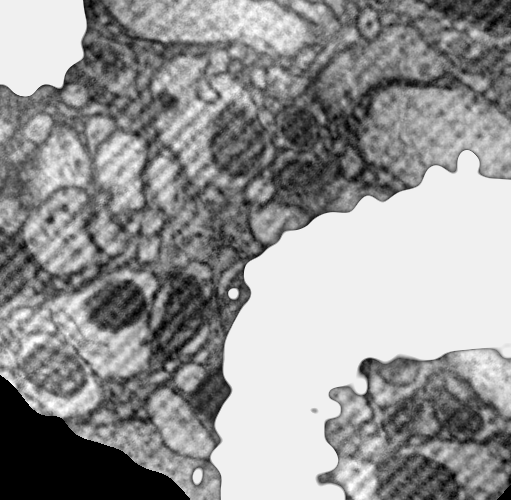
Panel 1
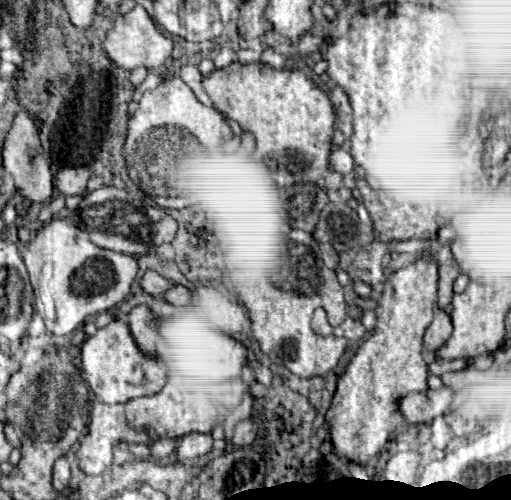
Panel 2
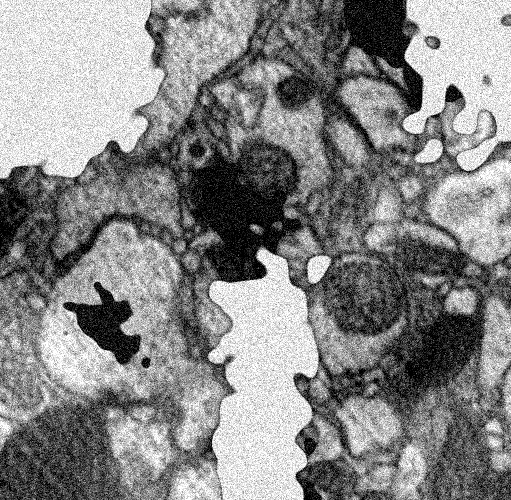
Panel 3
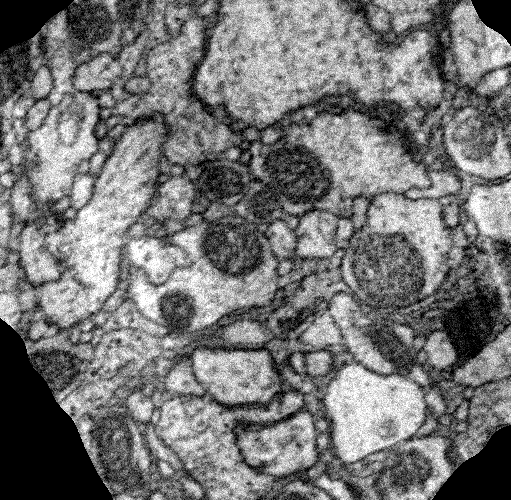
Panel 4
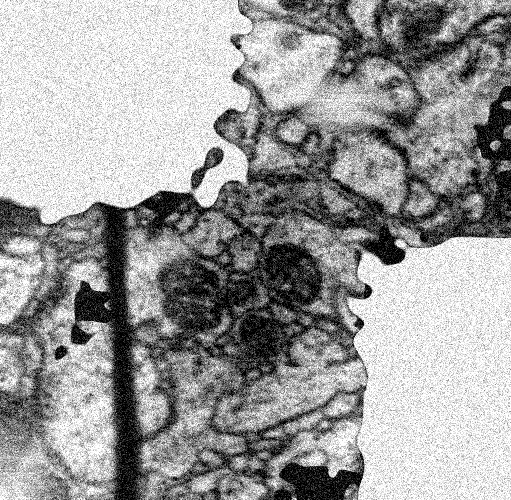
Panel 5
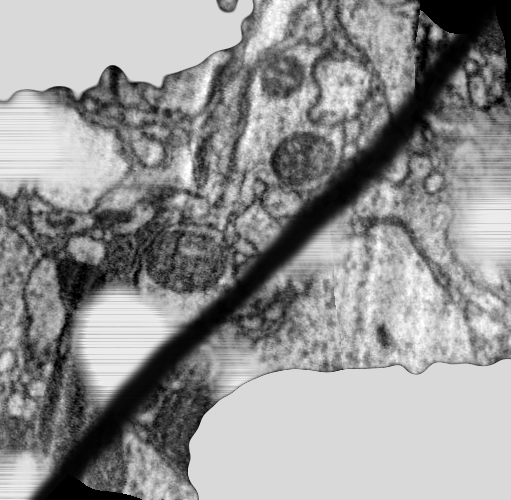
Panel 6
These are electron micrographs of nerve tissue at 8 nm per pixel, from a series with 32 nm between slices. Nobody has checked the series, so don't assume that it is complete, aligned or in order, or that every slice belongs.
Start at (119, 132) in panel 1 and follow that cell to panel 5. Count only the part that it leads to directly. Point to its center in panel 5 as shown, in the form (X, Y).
(367, 165)

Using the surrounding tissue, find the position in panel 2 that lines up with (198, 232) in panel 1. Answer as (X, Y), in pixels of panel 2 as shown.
(198, 252)

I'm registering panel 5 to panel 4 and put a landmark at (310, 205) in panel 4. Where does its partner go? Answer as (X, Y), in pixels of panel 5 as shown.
(200, 264)

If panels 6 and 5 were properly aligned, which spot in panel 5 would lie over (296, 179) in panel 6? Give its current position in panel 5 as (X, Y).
(270, 265)

